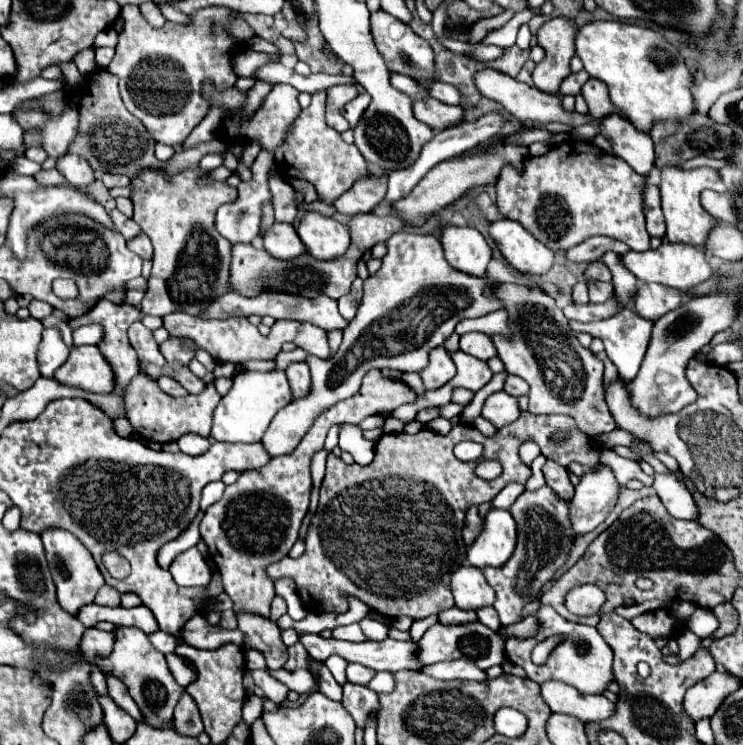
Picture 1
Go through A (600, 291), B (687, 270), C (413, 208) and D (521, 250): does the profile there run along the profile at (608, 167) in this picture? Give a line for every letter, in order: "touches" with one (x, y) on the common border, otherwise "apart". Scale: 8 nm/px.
A: apart
B: touches (640, 251)
C: touches (510, 163)
D: touches (530, 233)

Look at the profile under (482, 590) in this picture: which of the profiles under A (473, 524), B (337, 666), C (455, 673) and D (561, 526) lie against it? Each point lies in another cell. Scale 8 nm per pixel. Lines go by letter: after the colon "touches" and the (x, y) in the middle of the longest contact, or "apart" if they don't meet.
A: apart
B: apart
C: apart
D: touches (490, 587)

